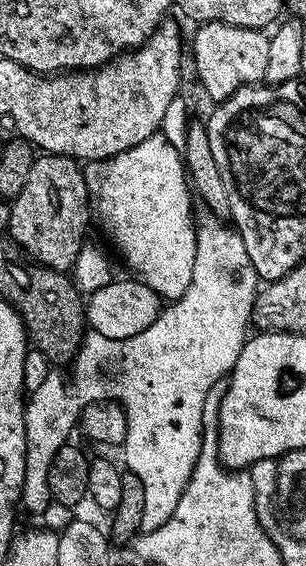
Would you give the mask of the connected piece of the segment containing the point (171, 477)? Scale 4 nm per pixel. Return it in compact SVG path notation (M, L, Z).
M201 210L196 213L195 223L197 225L197 241L195 242L195 270L191 270L191 286L187 286L187 290L178 300L172 301L168 306L162 307L161 313L155 318L155 322L151 322L151 326L147 326L147 330L143 330L139 334L135 334L131 338L123 338L122 340L112 340L111 338L103 338L103 334L89 330L81 338L81 346L77 349L77 355L71 361L71 369L69 380L64 376L64 371L50 370L44 383L41 383L39 390L28 393L25 401L25 433L27 434L27 462L23 470L23 486L21 487L20 507L25 508L33 514L39 514L43 510L47 510L47 506L51 503L50 492L48 488L48 467L51 466L51 460L55 456L55 452L63 447L70 439L73 428L78 427L81 419L81 410L86 408L91 402L96 400L111 400L121 405L125 411L127 418L127 438L123 445L125 451L124 467L135 474L135 478L139 478L139 482L143 482L143 518L141 519L141 532L151 534L155 530L159 530L159 526L163 526L163 522L167 522L167 518L171 518L171 514L175 510L175 506L179 506L179 498L183 494L183 490L187 486L187 482L191 478L191 474L195 470L195 462L199 458L199 450L201 449L201 431L203 430L203 402L207 402L207 390L211 390L211 386L215 386L215 382L226 379L232 373L235 362L239 358L239 354L243 350L247 333L251 328L253 318L253 304L257 301L257 293L259 291L259 277L255 266L251 266L251 258L247 258L247 246L243 246L243 238L237 233L236 228L230 226L222 217L213 215L208 210Z

